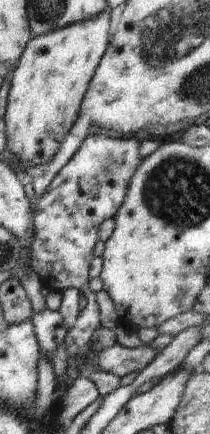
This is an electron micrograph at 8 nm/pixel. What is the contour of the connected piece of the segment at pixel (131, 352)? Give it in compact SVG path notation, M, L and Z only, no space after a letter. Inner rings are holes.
M116 343L112 347L101 350L97 363L105 370L122 378L126 374L142 372L157 357L160 351L152 345L125 347Z

